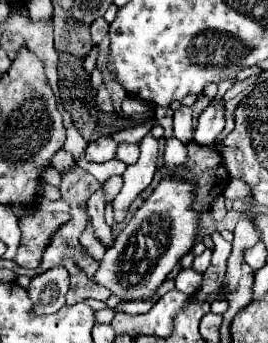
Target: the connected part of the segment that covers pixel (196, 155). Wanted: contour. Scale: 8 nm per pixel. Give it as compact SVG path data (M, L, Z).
M191 141L187 145L187 163L183 165L181 173L195 183L197 195L193 207L201 213L211 209L211 203L229 183L229 173L223 165L223 157L217 151L217 143L197 145Z

